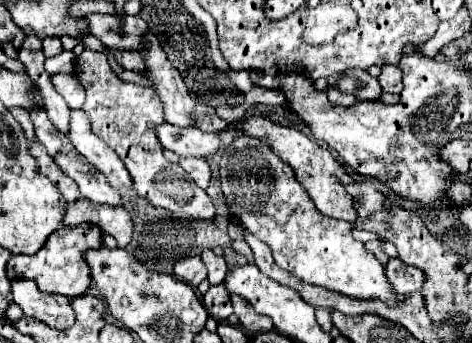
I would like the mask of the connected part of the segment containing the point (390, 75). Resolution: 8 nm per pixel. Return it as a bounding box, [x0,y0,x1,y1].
[379,66,403,94]

